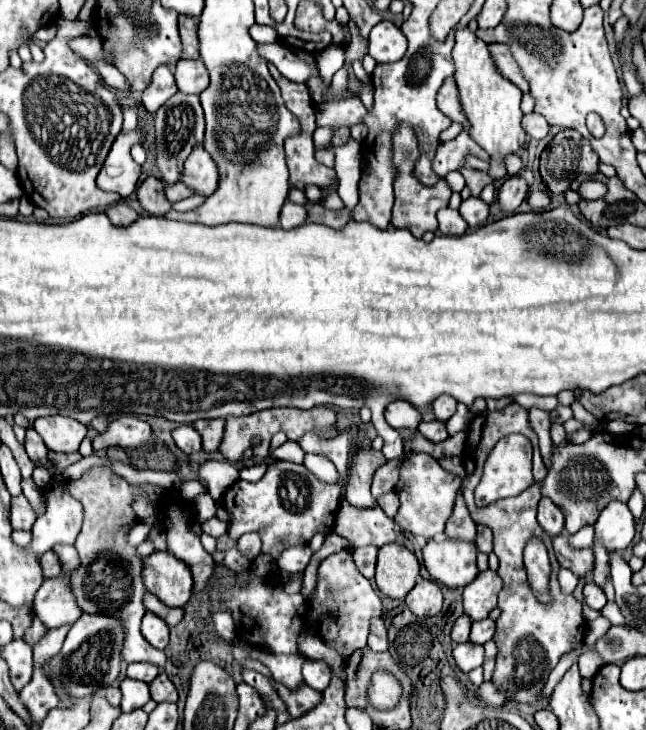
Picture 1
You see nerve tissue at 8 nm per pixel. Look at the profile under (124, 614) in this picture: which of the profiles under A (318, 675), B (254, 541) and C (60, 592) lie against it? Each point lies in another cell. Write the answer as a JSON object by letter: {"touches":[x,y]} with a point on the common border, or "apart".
{"A":"apart","B":"apart","C":{"touches":[73,595]}}

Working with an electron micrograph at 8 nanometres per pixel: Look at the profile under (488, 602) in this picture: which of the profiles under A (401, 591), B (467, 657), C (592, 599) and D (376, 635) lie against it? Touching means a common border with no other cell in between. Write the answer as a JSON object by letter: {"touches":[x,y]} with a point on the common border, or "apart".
{"A":"apart","B":"apart","C":"apart","D":"apart"}

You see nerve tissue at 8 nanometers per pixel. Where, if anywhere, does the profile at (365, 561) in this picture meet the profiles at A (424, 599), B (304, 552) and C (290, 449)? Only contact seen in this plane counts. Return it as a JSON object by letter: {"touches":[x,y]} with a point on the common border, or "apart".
{"A":"apart","B":"apart","C":"apart"}

